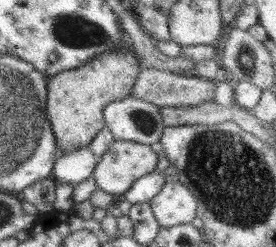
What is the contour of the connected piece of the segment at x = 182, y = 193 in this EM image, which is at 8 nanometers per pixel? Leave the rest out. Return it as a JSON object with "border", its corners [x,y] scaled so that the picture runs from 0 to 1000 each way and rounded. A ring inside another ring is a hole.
{"border":[[[649,733],[598,737],[540,818],[580,919],[681,907],[710,879],[714,810]]]}

